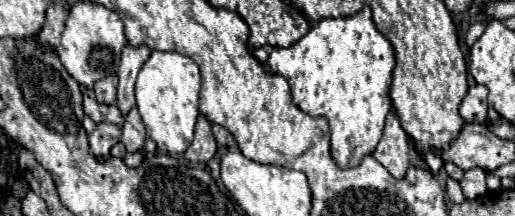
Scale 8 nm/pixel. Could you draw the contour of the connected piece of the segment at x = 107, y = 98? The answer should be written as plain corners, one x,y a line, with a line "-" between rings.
106,75
104,79
98,79
92,87
96,101
104,105
114,105
116,103
116,75

